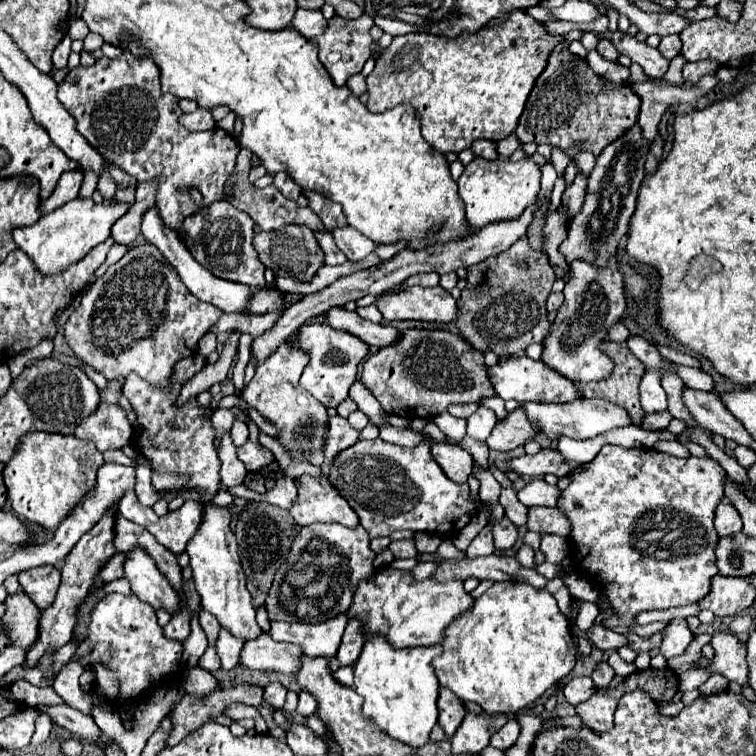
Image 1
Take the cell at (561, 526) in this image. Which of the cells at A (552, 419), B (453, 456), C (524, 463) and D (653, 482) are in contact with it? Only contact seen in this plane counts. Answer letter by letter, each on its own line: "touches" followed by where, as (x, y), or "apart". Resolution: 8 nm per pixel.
A: apart
B: apart
C: apart
D: touches (566, 519)

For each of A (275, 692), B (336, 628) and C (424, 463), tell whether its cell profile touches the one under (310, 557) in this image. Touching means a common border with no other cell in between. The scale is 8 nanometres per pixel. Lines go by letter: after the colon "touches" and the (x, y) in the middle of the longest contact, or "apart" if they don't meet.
A: apart
B: touches (306, 622)
C: touches (365, 530)

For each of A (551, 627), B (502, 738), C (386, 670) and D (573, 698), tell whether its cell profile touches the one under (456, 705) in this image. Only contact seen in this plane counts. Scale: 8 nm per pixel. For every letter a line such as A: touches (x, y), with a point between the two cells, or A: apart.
A: touches (452, 692)
B: apart
C: touches (437, 706)
D: apart

